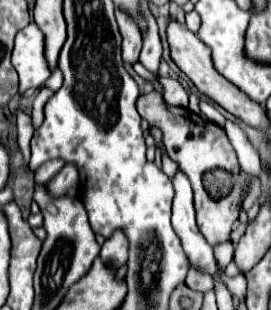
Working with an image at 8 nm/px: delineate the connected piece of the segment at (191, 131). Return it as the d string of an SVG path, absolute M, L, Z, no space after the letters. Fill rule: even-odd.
M152 90L138 98L138 114L150 124L150 128L158 128L162 132L162 142L168 156L188 176L194 190L196 224L206 242L214 246L228 240L232 224L238 220L238 212L246 196L248 174L240 170L236 152L230 146L226 132L220 126L202 120L188 108L166 104L158 90Z

